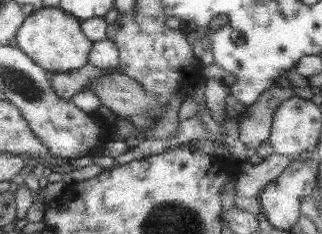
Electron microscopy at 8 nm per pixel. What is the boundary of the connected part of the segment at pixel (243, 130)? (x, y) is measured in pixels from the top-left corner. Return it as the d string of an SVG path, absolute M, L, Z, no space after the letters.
M270 86L261 93L256 102L246 106L237 123L237 135L245 147L255 150L262 142L268 141L272 129L271 119L277 107L292 94L289 87Z

